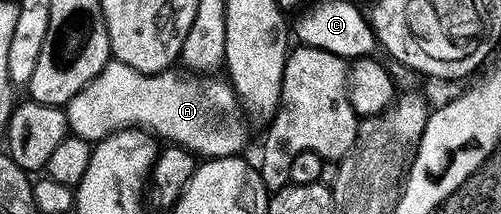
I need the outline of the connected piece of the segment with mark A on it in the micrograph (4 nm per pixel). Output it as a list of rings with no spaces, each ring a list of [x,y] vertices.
[[[112,59],[103,75],[93,78],[93,82],[73,94],[65,106],[70,135],[98,142],[105,135],[103,124],[140,127],[206,159],[240,155],[249,138],[246,119],[233,87],[226,81],[218,82],[215,76],[177,69],[147,75],[133,70],[133,66],[125,66],[125,62]]]

